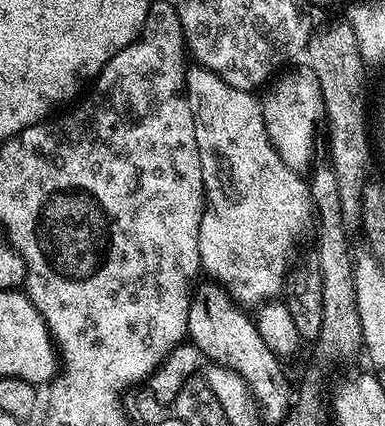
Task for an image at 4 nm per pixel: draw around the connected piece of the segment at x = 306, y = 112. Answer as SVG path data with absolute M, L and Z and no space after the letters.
M293 64L277 74L267 84L265 91L265 95L260 99L261 114L264 115L269 141L287 167L299 173L307 172L313 166L316 133L325 118L323 92L316 73L308 64Z

